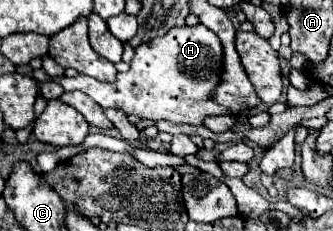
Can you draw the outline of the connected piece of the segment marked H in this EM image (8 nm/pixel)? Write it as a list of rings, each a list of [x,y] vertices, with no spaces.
[[[205,25],[173,27],[163,37],[149,43],[141,43],[131,59],[127,73],[117,73],[115,83],[103,83],[89,75],[77,75],[75,79],[55,79],[65,91],[83,91],[101,107],[123,111],[139,119],[167,119],[171,123],[203,125],[211,115],[233,115],[231,109],[213,103],[211,93],[221,81],[223,69],[223,45],[219,37]]]

